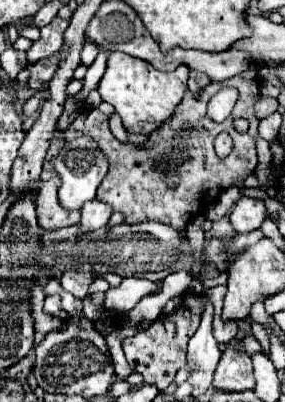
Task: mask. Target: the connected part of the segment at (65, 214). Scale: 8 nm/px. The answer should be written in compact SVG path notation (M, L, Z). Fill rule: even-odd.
M52 177L42 183L36 197L36 213L42 229L60 229L76 225L80 221L80 211L68 211L58 201L60 177Z

